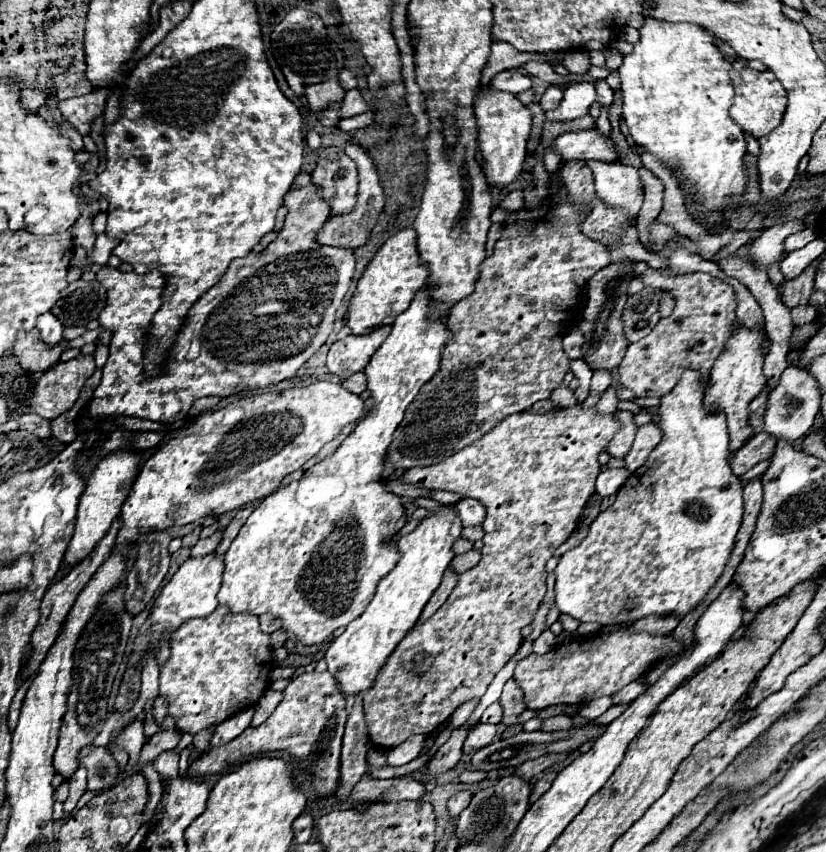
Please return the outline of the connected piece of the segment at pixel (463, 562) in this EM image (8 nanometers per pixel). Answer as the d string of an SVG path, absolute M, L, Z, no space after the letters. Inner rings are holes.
M472 549L472 551L468 551L468 553L456 555L456 557L452 559L452 565L450 565L450 567L452 567L456 573L464 573L464 571L476 567L478 561L480 561L480 551L478 551L478 549Z

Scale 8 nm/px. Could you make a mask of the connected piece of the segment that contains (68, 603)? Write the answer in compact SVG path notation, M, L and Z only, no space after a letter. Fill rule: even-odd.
M114 521L112 527L110 527L110 531L108 531L106 537L94 547L94 551L92 551L78 567L74 567L74 571L70 571L66 577L62 577L60 581L56 581L56 583L46 591L44 601L42 601L42 607L40 607L40 621L38 621L38 625L36 625L36 629L34 629L34 633L32 633L32 641L30 641L30 645L32 645L32 655L30 655L28 661L26 661L26 671L20 675L20 681L26 681L26 679L28 679L30 675L34 675L36 669L40 667L40 663L42 663L42 659L46 657L48 649L50 649L52 643L56 641L58 631L60 631L60 627L62 627L62 623L64 623L68 611L72 609L72 605L74 605L78 593L84 589L84 585L90 581L90 577L96 573L96 569L98 569L98 567L106 561L106 557L112 553L112 547L114 547L116 531L118 531L118 529L120 529L120 521Z

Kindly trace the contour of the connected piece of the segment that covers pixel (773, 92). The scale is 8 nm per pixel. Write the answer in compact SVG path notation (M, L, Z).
M746 67L742 69L742 73L732 75L732 85L736 91L736 97L734 97L734 105L730 107L730 115L742 127L744 133L750 133L754 137L764 137L780 125L788 99L782 83L776 79L776 75L772 75L772 71L760 73Z

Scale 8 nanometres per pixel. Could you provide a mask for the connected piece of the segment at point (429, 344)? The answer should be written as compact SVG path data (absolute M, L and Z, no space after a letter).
M420 289L408 311L398 315L392 325L392 333L364 369L368 391L374 399L370 413L358 421L354 431L330 457L310 467L300 481L290 481L276 493L268 495L248 517L238 537L226 551L224 583L218 593L220 605L228 605L234 613L262 615L268 611L280 617L284 621L282 629L288 633L292 631L304 645L322 643L338 627L346 627L352 619L364 613L364 607L376 593L378 581L388 575L400 559L394 537L406 523L402 499L390 493L380 481L386 453L396 427L404 419L406 407L414 401L420 387L438 371L442 349L452 335L446 321L436 323L428 319L428 313L434 307L436 303L430 299L430 289Z

